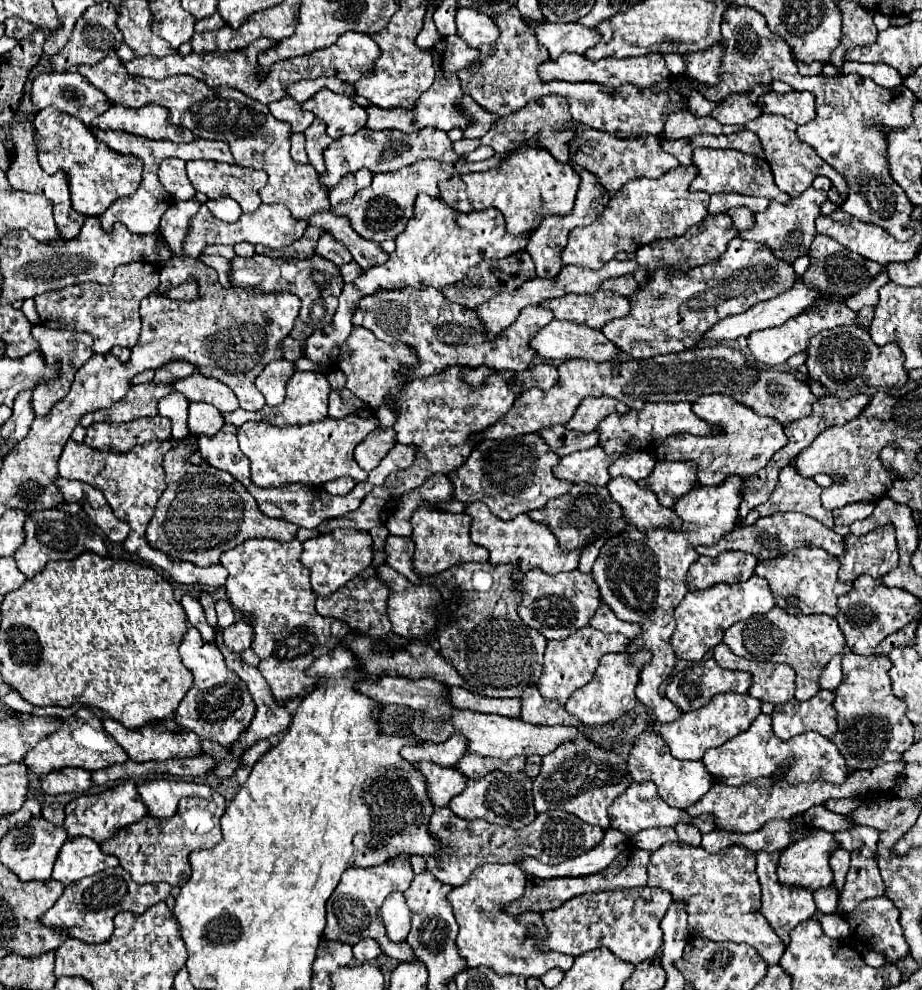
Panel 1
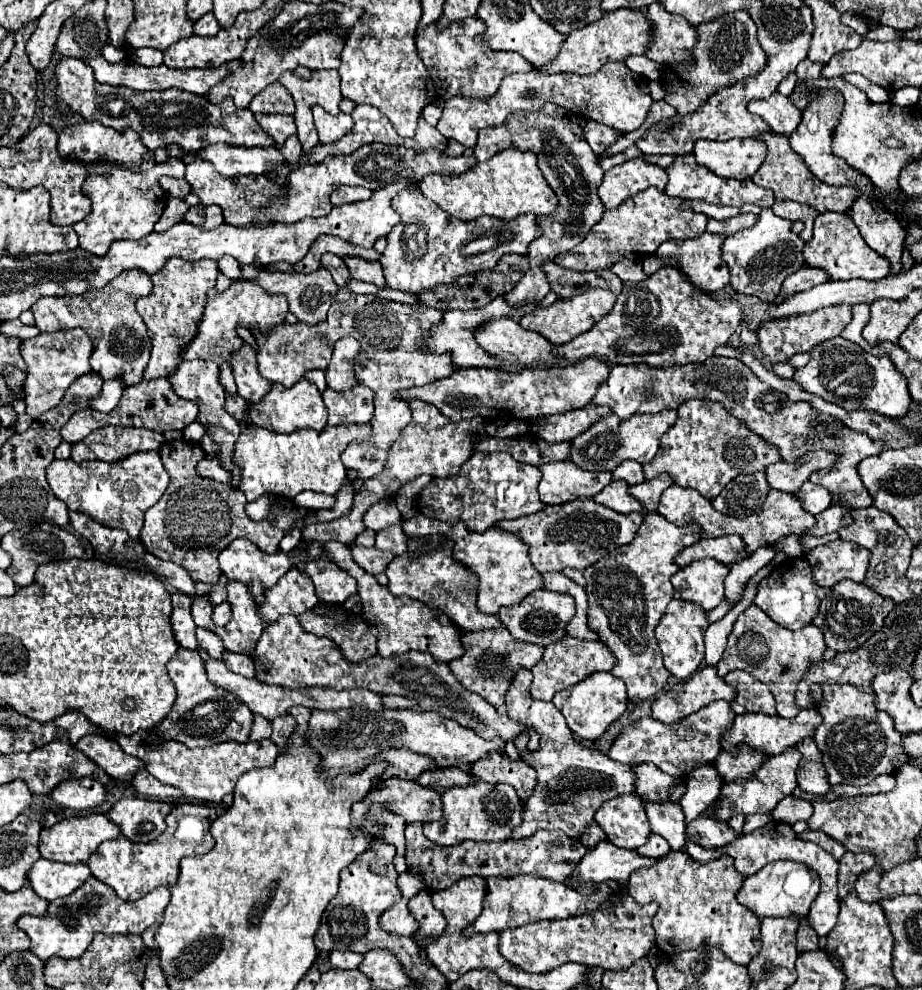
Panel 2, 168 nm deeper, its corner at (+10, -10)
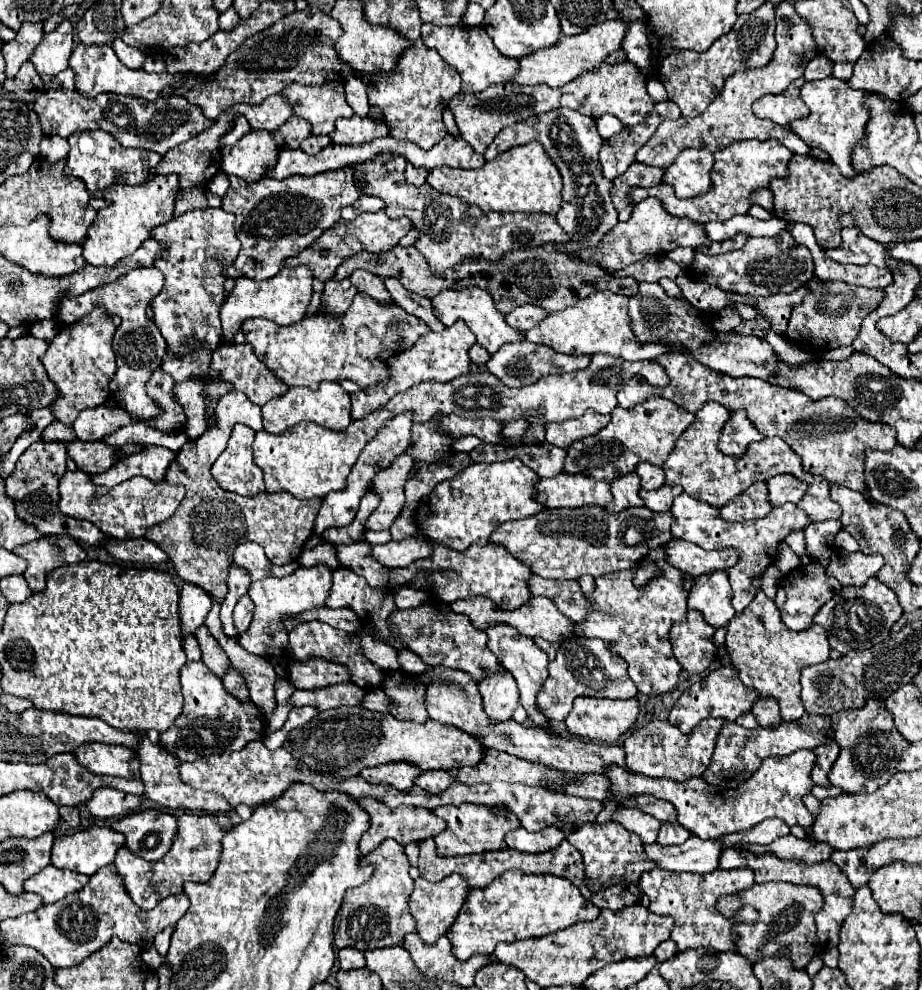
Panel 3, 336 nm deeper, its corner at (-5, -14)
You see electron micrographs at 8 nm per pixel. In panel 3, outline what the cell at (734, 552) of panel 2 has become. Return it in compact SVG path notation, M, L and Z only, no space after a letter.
M670 540L666 550L668 550L668 562L674 568L678 568L690 576L700 576L700 574L714 572L714 570L726 570L738 562L736 548L706 552L692 542L686 542L686 540L672 542Z

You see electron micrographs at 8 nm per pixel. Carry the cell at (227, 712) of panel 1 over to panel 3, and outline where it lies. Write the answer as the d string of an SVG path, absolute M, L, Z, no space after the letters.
M202 660L186 662L184 668L180 670L180 682L184 696L182 714L174 720L174 724L166 732L160 734L160 744L176 758L192 762L202 756L228 754L242 750L248 742L262 740L266 736L264 718L260 710L250 700L240 702L238 698L232 698L232 694L224 690L220 678L216 678L204 666Z

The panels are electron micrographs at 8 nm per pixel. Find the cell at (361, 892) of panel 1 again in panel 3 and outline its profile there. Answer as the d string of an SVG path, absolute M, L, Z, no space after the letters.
M384 840L374 852L360 856L362 864L374 864L374 874L360 888L352 888L346 892L344 902L334 920L334 946L340 948L356 948L360 952L386 948L386 946L402 946L406 934L416 930L416 922L408 912L408 896L414 888L414 880L408 874L408 858L404 848L392 840Z

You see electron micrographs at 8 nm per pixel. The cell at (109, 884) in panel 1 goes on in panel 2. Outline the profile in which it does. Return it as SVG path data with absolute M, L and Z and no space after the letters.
M89 876L89 880L73 894L51 900L43 916L23 914L17 920L17 928L29 936L31 940L29 950L43 962L49 960L51 956L79 958L93 942L93 936L99 932L101 934L143 934L147 926L161 920L169 900L171 900L169 888L161 886L145 894L137 902L125 902L113 894L113 888L105 886L95 876Z

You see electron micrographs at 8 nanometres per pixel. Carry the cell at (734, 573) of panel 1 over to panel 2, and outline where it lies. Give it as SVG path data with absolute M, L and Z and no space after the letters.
M713 558L691 562L671 578L673 598L695 602L709 612L723 600L723 580L727 572L729 568Z

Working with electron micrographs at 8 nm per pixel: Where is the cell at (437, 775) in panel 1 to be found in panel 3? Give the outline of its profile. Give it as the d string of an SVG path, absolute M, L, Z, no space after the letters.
M362 798L358 800L360 806L370 814L370 828L368 832L362 836L360 840L360 854L368 854L374 848L378 848L378 844L386 838L396 840L398 844L408 844L408 842L420 842L424 838L432 838L436 834L440 834L440 830L444 830L446 822L442 818L436 818L436 814L428 808L422 806L398 806L398 808L388 808L384 802L378 802L374 798Z

